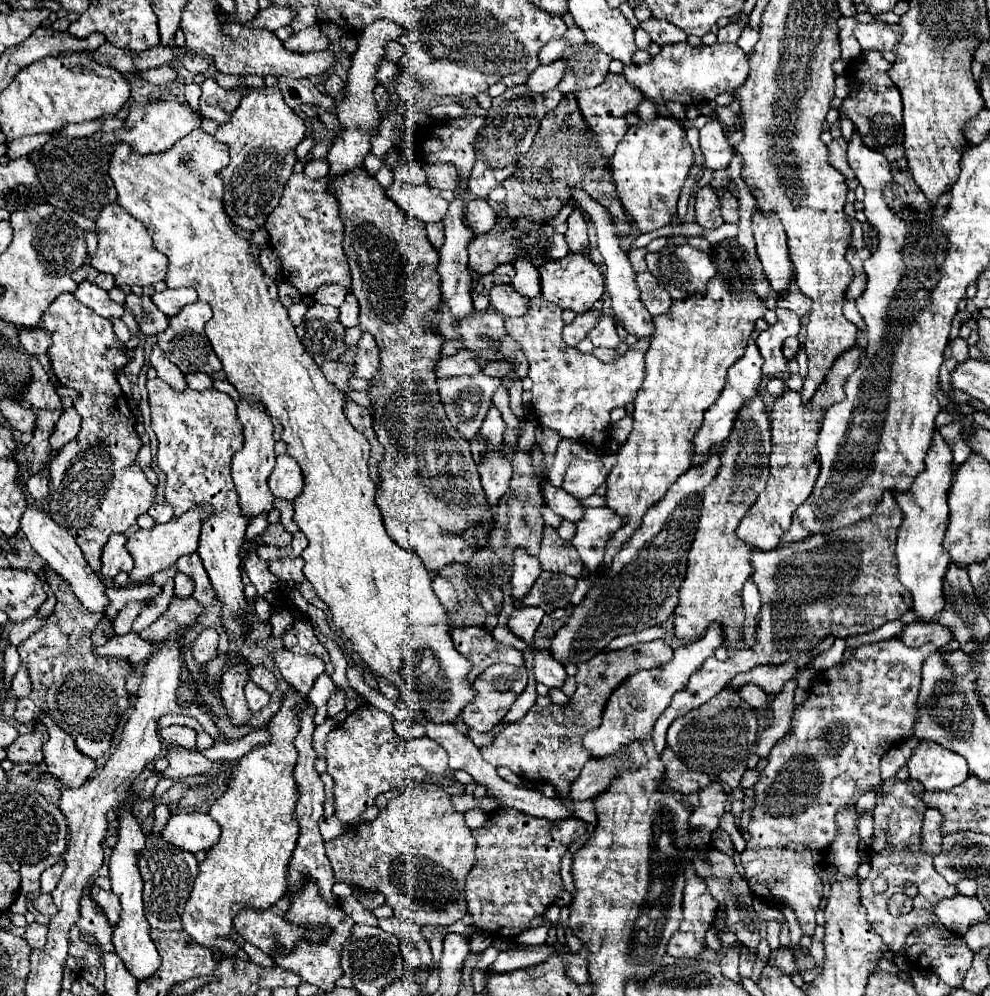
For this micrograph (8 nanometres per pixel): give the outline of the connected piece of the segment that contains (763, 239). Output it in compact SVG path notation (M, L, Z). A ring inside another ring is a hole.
M753 214L753 234L757 244L757 256L763 264L763 272L777 294L785 294L793 280L793 266L789 260L785 230L777 214Z

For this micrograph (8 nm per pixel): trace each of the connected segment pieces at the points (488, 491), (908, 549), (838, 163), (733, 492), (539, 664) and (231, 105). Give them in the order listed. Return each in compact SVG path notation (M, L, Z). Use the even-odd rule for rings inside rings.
M501 450L487 452L479 464L479 478L481 478L481 488L485 492L489 508L491 508L491 516L495 518L495 508L499 506L501 496L509 490L511 462L505 458Z
M933 432L933 446L927 452L925 470L913 480L913 486L905 492L895 492L895 500L901 508L903 522L897 534L897 560L899 560L899 580L913 594L913 610L919 620L937 620L937 612L945 608L943 598L943 576L949 564L949 552L943 548L943 536L949 524L947 492L953 478L953 454L951 446L939 434Z
M833 138L829 144L829 164L839 170L845 178L855 178L853 170L847 164L847 140L845 138Z
M755 394L749 400L749 406L737 414L737 422L733 424L733 430L727 438L725 448L721 450L721 464L715 480L703 490L703 506L701 506L701 516L697 524L697 534L689 552L689 566L687 566L687 576L683 580L683 586L679 590L679 606L675 610L675 634L677 638L685 640L695 640L701 638L703 632L709 628L713 622L721 622L727 642L725 646L735 646L741 640L741 624L743 616L741 614L741 598L739 592L743 590L743 582L749 580L753 574L753 564L749 554L753 552L753 546L745 546L735 534L743 514L753 506L753 492L763 492L765 488L765 478L769 472L769 452L771 452L771 426L767 418L767 404L763 402L761 394Z
M537 650L537 652L533 652L533 656L535 656L533 672L535 672L537 682L541 682L549 688L561 688L567 678L565 668L547 650Z
M212 78L203 82L201 90L203 90L203 94L199 100L199 114L203 118L217 122L219 126L231 118L233 110L237 110L239 102L241 102L241 96L247 92L247 88L243 88L243 92L225 90L225 88L217 86Z

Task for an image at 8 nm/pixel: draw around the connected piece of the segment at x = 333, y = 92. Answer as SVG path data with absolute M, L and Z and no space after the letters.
M329 76L327 80L325 80L325 90L327 90L327 94L329 96L333 96L333 98L337 98L341 92L343 92L343 80L341 78L337 78L337 76Z

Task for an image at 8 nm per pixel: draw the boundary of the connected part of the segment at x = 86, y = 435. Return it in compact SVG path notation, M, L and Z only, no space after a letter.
M64 293L49 306L43 328L51 334L53 346L49 348L49 360L53 366L53 372L61 386L75 388L81 396L73 402L77 412L83 416L81 430L75 440L71 440L67 446L63 446L55 458L49 464L49 476L51 476L51 494L49 494L49 514L55 522L65 526L69 534L77 540L77 546L83 550L85 560L93 568L93 572L101 570L101 550L111 534L123 534L133 524L137 524L137 516L145 514L153 500L155 500L155 486L145 478L141 468L137 468L135 456L139 448L143 446L139 440L139 434L135 432L135 416L129 408L129 402L117 382L115 370L125 366L127 354L123 348L123 342L113 332L111 320L97 315L93 310L81 304L72 293Z

